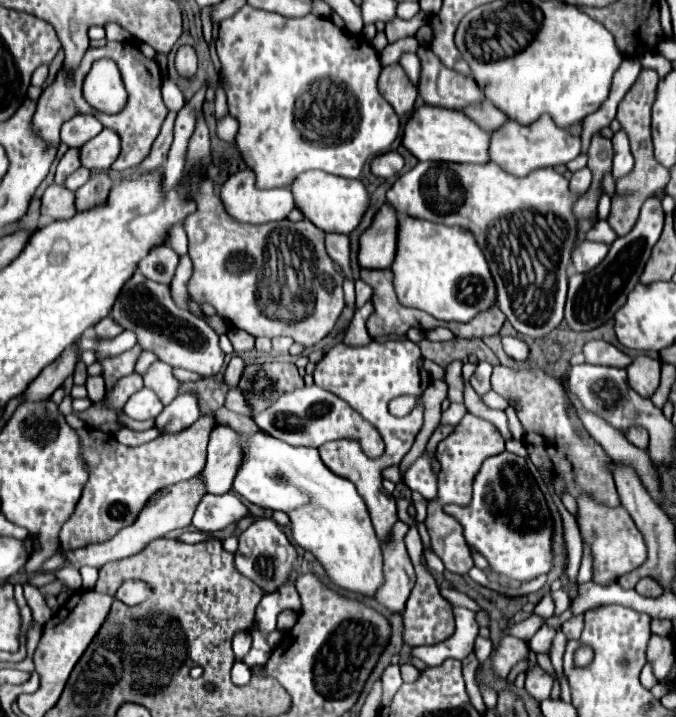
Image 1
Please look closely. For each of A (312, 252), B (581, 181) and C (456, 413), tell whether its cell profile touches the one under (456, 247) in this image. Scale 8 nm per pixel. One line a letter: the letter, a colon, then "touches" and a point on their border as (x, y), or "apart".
A: apart
B: apart
C: apart

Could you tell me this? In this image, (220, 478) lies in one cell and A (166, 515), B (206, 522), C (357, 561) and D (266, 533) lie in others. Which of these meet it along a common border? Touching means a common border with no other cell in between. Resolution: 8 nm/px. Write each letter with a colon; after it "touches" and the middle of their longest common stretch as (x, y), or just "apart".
A: touches (202, 484)
B: touches (217, 494)
C: touches (241, 457)
D: apart

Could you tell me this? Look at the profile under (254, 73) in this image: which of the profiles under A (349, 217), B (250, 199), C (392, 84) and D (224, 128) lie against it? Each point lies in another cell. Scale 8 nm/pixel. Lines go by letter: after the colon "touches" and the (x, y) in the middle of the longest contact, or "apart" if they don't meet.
A: touches (324, 172)
B: touches (265, 188)
C: touches (383, 96)
D: touches (238, 124)

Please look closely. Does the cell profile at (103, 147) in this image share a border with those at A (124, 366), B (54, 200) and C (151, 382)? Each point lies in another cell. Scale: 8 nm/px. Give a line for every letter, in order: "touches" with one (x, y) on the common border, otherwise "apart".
A: apart
B: apart
C: apart

